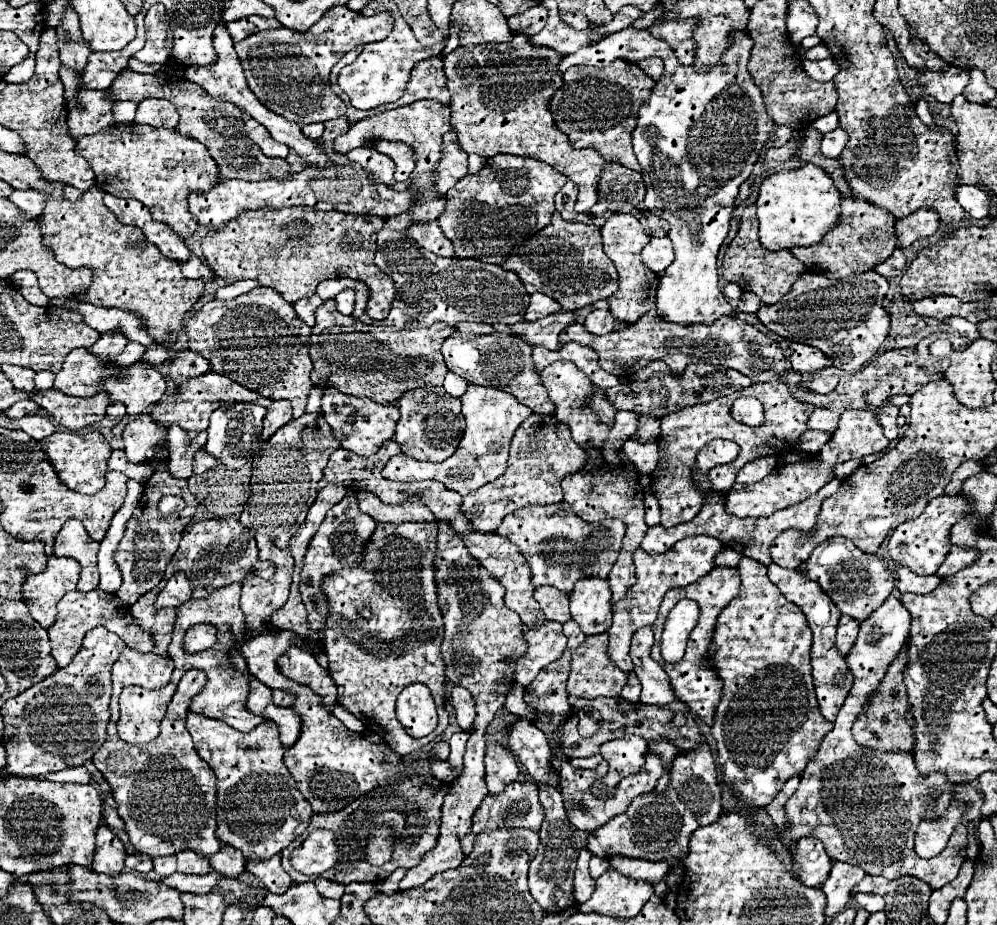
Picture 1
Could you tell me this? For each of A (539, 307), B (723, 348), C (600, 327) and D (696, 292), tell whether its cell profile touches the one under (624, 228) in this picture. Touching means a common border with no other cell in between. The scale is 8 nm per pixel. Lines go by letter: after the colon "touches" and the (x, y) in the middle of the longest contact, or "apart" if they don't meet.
A: apart
B: touches (641, 315)
C: touches (612, 313)
D: touches (655, 292)

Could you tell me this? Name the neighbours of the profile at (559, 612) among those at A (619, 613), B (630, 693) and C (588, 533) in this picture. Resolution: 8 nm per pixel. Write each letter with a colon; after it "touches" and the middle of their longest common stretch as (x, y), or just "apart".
A: apart
B: apart
C: touches (554, 587)

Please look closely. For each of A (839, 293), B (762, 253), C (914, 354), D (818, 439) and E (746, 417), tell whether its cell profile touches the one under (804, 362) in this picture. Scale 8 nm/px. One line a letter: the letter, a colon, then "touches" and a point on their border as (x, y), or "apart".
A: touches (814, 347)
B: apart
C: touches (796, 371)
D: apart
E: apart

